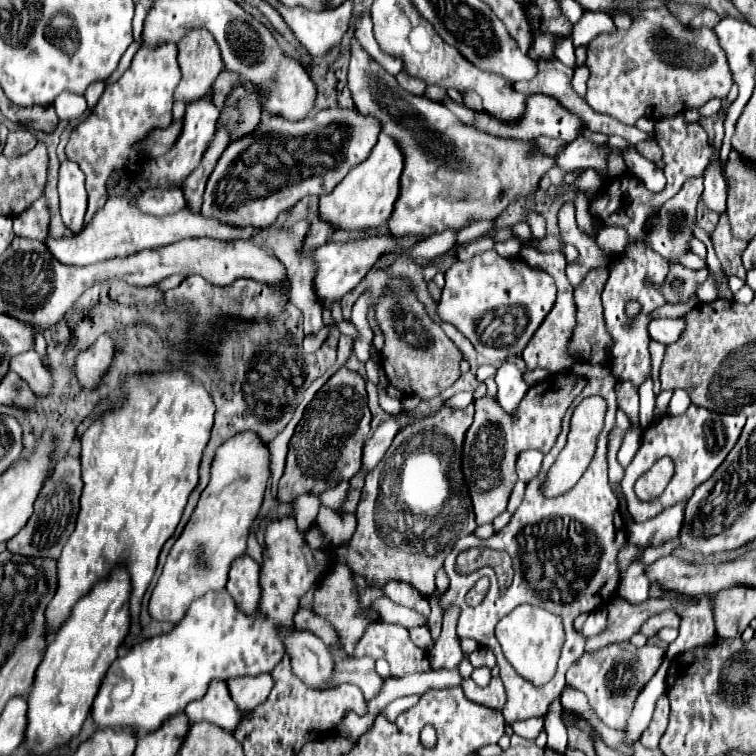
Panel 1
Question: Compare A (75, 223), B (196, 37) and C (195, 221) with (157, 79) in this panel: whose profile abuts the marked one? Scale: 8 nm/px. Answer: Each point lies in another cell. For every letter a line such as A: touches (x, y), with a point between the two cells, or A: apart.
A: touches (84, 185)
B: touches (180, 72)
C: touches (97, 210)

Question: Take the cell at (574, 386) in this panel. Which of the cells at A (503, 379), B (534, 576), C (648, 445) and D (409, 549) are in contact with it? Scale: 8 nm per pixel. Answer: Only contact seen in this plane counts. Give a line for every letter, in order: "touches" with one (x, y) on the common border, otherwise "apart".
A: touches (517, 405)
B: touches (557, 435)
C: apart
D: touches (461, 455)

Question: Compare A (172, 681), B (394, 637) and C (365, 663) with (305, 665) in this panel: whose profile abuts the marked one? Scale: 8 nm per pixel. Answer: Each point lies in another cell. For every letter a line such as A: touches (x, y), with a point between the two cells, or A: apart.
A: touches (284, 645)
B: apart
C: touches (333, 665)

